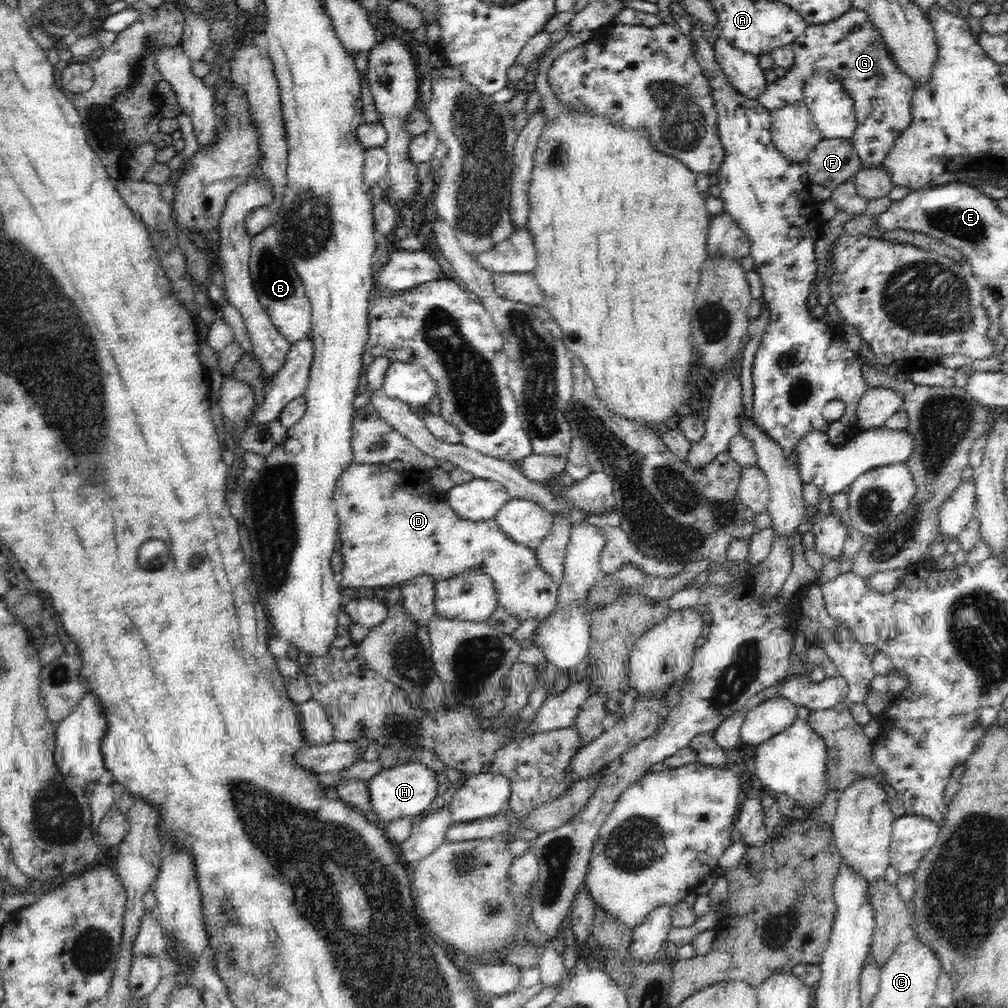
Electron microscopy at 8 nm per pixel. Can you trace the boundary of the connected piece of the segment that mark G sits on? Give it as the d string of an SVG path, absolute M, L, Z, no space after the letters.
M849 8L838 18L832 19L832 22L824 24L810 25L796 40L792 43L792 49L795 52L795 64L788 72L779 72L773 76L770 82L766 83L765 89L759 94L757 102L767 108L768 111L778 110L788 104L796 104L803 100L803 84L814 71L832 71L836 77L840 77L846 93L854 102L855 116L857 119L857 128L852 136L851 142L854 151L863 162L865 168L882 168L884 159L900 134L908 128L912 122L912 95L916 90L912 79L897 68L896 63L891 59L883 42L881 42L880 33L873 28L868 15L858 8Z

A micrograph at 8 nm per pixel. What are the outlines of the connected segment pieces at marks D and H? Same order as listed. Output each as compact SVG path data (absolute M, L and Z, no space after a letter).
M352 463L342 474L336 484L336 488L333 494L333 502L335 503L335 509L338 519L339 529L339 539L342 540L341 553L343 556L343 570L338 575L338 581L341 584L341 588L374 588L380 587L385 588L387 586L397 586L404 583L408 583L410 578L416 578L416 576L431 576L434 581L446 580L446 578L452 578L460 572L466 572L466 570L474 570L474 568L479 568L481 572L491 576L492 583L496 587L496 595L498 595L498 607L499 609L504 609L512 617L518 619L520 623L526 620L538 620L544 621L553 611L557 605L557 598L559 595L559 586L555 582L552 575L546 573L538 561L536 561L536 551L530 549L528 546L524 546L520 543L516 543L500 529L500 525L496 522L495 518L484 519L483 521L468 521L456 514L452 507L448 505L448 497L445 493L439 489L435 489L432 485L428 483L428 476L426 472L418 472L417 469L411 469L410 472L392 470L388 465L378 464L356 464Z
M418 761L396 764L392 768L382 770L367 783L371 810L376 812L380 820L388 822L398 818L412 819L417 814L424 812L438 796L435 772Z

